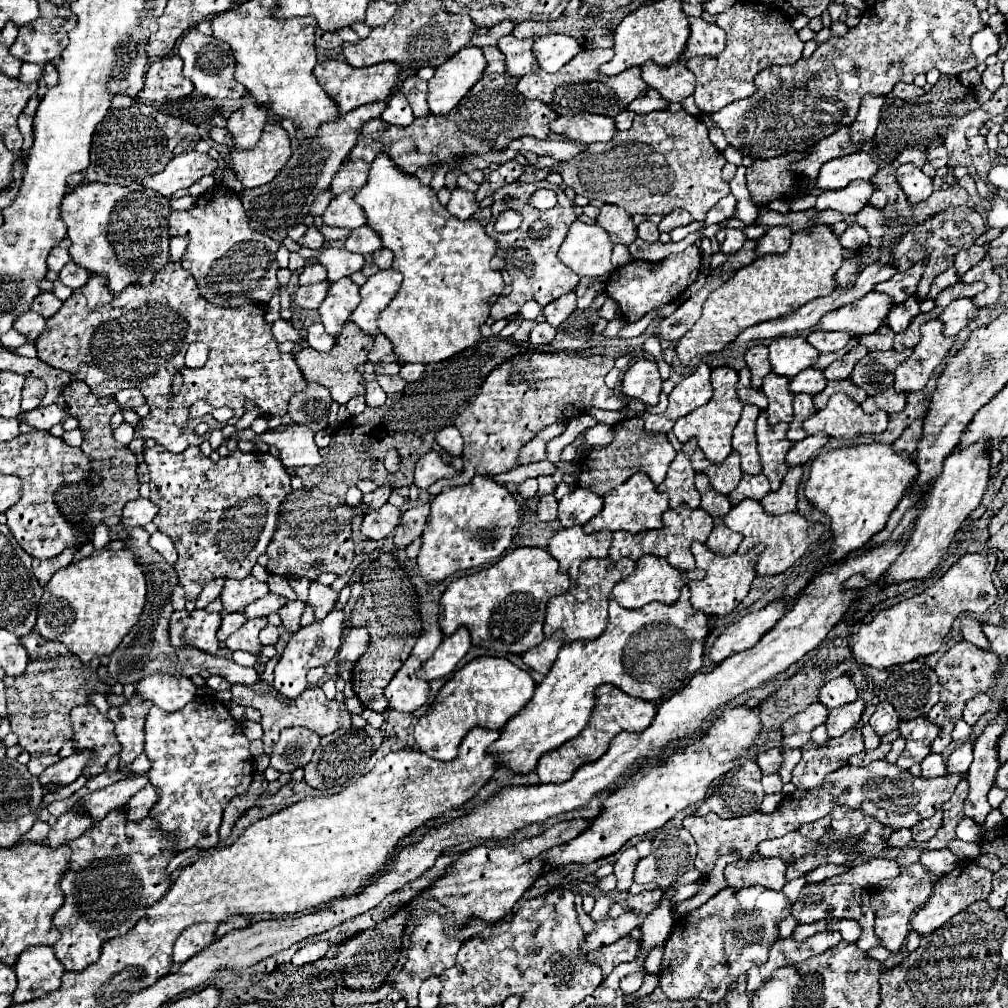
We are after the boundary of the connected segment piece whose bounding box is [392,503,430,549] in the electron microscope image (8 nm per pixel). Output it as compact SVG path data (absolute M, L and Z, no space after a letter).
M428 503L404 511L404 515L402 515L402 519L400 519L400 525L396 527L394 537L392 537L394 547L396 547L396 549L404 549L404 547L408 547L416 537L420 537L420 535L422 535L422 529L424 529L424 525L426 525L428 515L430 515L430 505L428 505Z

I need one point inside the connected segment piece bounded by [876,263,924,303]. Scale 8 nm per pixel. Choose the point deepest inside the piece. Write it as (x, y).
(902, 285)

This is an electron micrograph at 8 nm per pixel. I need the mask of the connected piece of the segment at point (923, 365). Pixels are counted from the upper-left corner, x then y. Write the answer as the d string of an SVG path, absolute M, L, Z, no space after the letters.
M938 319L922 325L922 341L914 347L910 359L894 371L894 389L898 393L920 391L928 383L932 371L942 363L954 343L954 337L942 335L942 327Z

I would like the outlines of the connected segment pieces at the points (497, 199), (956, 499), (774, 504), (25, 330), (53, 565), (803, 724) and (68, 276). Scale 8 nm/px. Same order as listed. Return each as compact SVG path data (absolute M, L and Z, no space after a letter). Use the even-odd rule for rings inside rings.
M540 181L540 183L530 183L530 185L520 185L520 183L514 183L514 185L506 185L504 189L498 189L494 193L494 205L492 205L492 219L490 223L486 225L486 233L490 237L494 237L498 241L498 257L502 257L506 261L506 271L510 273L512 277L512 293L500 297L492 309L490 309L490 315L494 319L504 319L504 317L514 317L520 313L520 307L526 303L526 301L536 301L540 307L546 307L548 303L552 303L554 299L558 299L560 295L564 293L570 293L576 289L580 277L574 275L572 269L568 269L566 265L562 265L562 261L558 261L556 253L566 237L566 231L570 229L570 225L576 221L576 213L574 213L574 201L570 201L562 187L558 185L550 185L546 181ZM538 187L548 187L552 189L556 195L558 195L558 205L554 209L548 209L548 211L538 211L538 209L532 209L528 205L528 197L538 189ZM504 209L516 209L524 215L524 221L522 225L516 229L516 231L510 231L510 233L498 233L494 229L494 221L498 217L500 211Z
M986 437L972 443L966 449L948 453L944 459L944 469L942 469L940 477L934 481L932 489L926 495L926 505L918 509L918 519L916 519L914 531L910 535L910 541L906 543L906 549L898 555L898 559L892 563L888 573L878 583L870 583L862 575L854 575L854 577L850 577L850 581L846 581L846 587L878 591L892 581L900 583L900 581L908 581L908 579L924 579L938 565L940 557L946 553L946 549L952 543L962 521L980 505L980 499L982 499L988 479L990 479L990 463L992 463L990 447L986 443Z
M790 467L788 473L782 479L782 487L776 493L768 493L760 505L764 507L766 513L770 515L780 515L788 511L796 511L796 495L798 495L798 485L802 479L802 467Z
M28 311L28 313L24 313L22 317L16 319L14 329L16 329L18 333L22 333L28 341L34 341L34 339L44 331L44 325L46 325L46 319L44 319L44 317L40 317L40 315L34 313L34 311Z
M70 547L70 549L66 549L62 555L58 555L58 557L52 557L52 559L46 559L46 561L40 561L40 559L34 559L34 575L38 577L38 581L42 583L42 585L46 585L48 581L50 581L50 577L58 571L58 569L64 569L64 567L68 567L70 563L72 563L72 557L74 557L74 553L78 551L78 547Z
M814 703L810 707L806 707L802 713L796 713L794 717L790 717L790 721L782 723L782 733L784 735L792 735L792 733L810 733L814 727L824 725L828 717L828 709L822 707L820 703Z
M70 261L62 271L60 271L60 281L72 289L82 287L88 281L90 273L86 269L82 269L80 265L74 265L74 261Z

